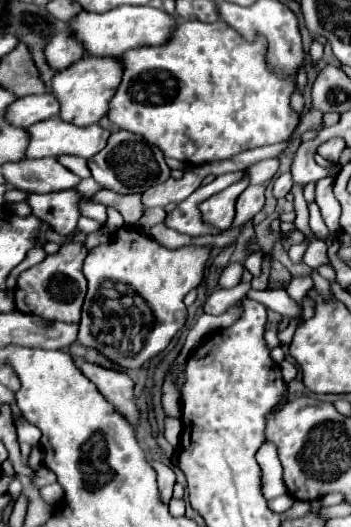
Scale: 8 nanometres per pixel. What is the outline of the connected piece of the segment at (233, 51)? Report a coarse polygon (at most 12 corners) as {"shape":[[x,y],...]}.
{"shape":[[225,21],[121,55],[107,119],[191,165],[287,141],[295,91]]}

